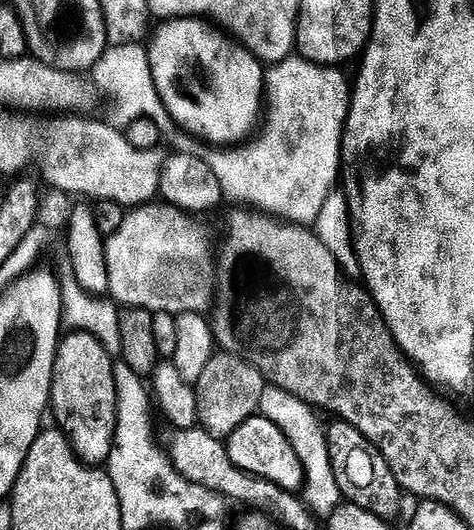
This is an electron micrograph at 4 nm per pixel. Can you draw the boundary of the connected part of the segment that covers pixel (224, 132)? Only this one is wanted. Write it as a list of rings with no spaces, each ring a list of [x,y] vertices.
[[[179,17],[159,25],[148,41],[151,77],[174,124],[216,147],[243,142],[264,105],[263,62],[205,20]]]

